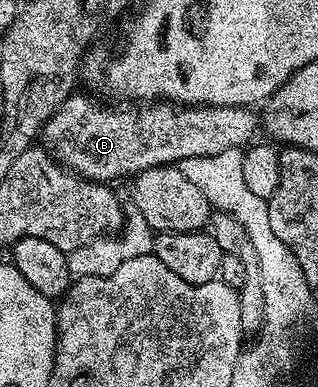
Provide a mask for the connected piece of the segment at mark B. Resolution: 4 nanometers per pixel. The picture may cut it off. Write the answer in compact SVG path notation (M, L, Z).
M73 92L46 120L38 142L61 166L91 182L112 184L115 178L128 180L144 170L178 164L190 156L238 150L256 138L256 130L258 134L257 111L247 106L182 106L157 100L100 107L95 97L80 93Z

